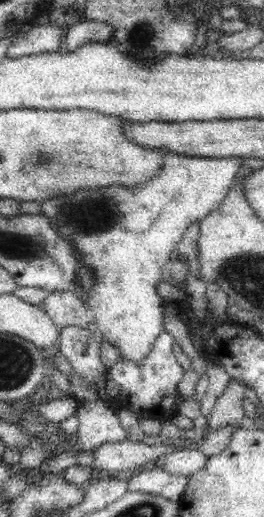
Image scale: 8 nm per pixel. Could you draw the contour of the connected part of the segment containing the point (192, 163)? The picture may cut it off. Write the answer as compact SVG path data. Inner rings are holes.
M167 152L164 154L164 169L160 171L160 175L154 177L154 179L150 179L148 183L136 187L136 189L118 187L118 189L112 189L112 191L84 191L84 193L78 193L78 195L70 197L70 201L68 201L68 199L58 199L58 201L54 199L54 201L46 201L44 205L41 205L42 211L40 214L48 217L48 220L54 224L58 232L62 232L64 236L68 236L68 238L74 242L76 250L78 250L80 256L82 256L82 263L92 266L94 276L96 276L96 287L92 287L92 289L89 290L90 301L88 301L88 309L91 312L91 320L94 321L98 329L102 332L103 342L110 344L110 346L118 350L122 362L128 362L128 364L134 364L134 366L140 368L145 365L147 358L152 354L156 339L159 339L159 336L164 331L161 324L162 299L156 295L155 287L161 283L164 271L168 269L170 262L174 259L174 249L182 239L184 233L188 231L188 227L194 223L200 223L202 219L204 219L210 211L214 211L214 209L222 203L226 195L228 195L230 186L235 183L234 177L236 177L236 172L242 162L241 159L242 157L216 159L208 156L189 156Z

